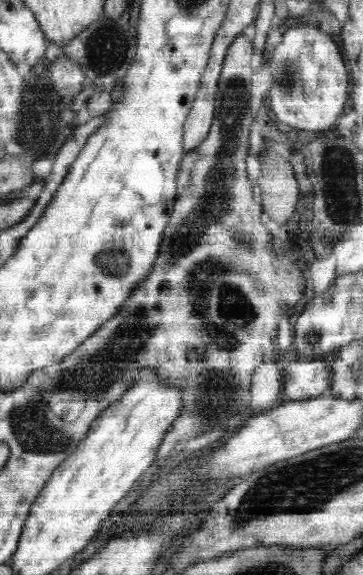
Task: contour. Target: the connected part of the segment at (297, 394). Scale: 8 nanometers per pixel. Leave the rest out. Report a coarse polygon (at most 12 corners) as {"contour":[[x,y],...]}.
{"contour":[[321,357],[284,368],[281,403],[314,398],[330,388]]}

